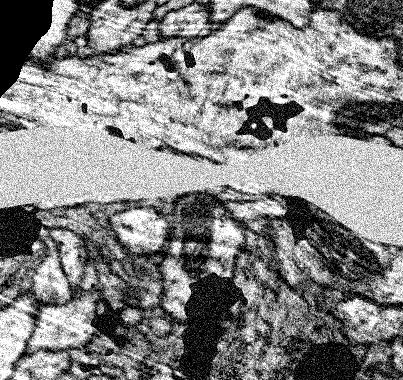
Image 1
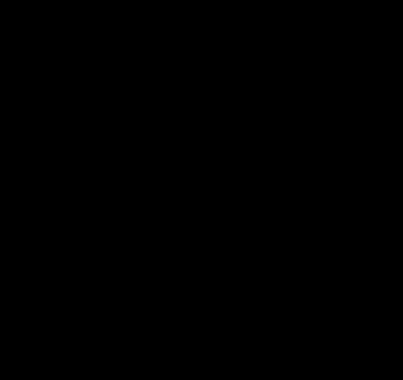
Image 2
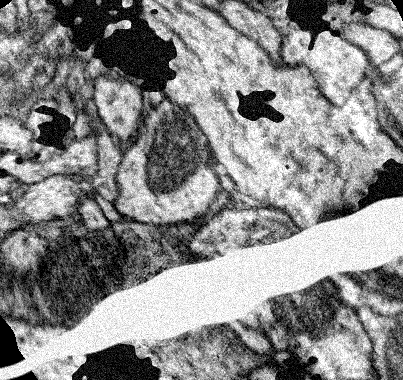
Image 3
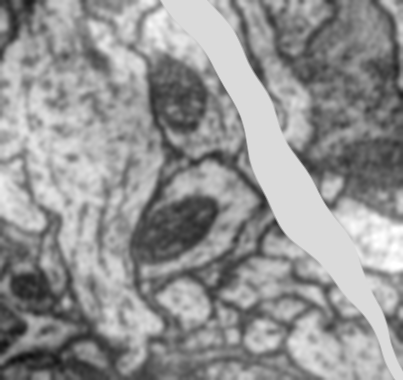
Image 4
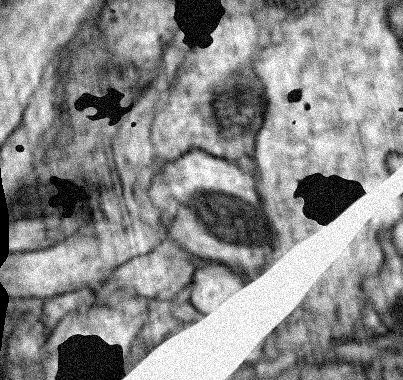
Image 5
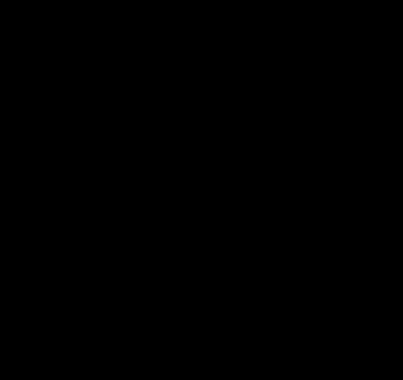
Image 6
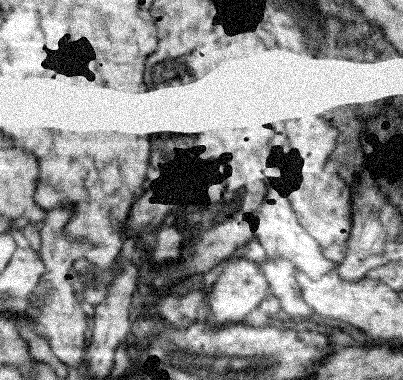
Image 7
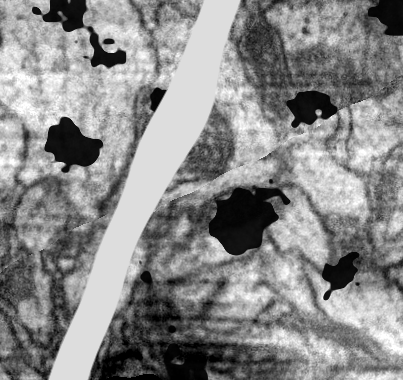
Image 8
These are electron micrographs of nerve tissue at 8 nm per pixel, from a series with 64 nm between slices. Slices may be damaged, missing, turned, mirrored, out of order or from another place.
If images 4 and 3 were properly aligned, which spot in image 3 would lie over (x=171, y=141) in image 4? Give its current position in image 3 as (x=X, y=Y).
(x=250, y=203)

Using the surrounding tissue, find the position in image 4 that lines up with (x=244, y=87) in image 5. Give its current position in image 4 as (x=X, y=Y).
(x=172, y=84)

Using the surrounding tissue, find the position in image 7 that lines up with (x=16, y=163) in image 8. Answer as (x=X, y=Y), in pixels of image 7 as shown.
(x=32, y=187)

